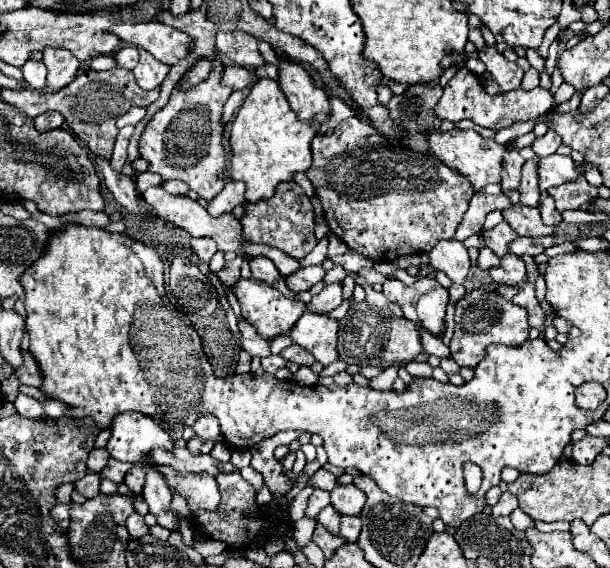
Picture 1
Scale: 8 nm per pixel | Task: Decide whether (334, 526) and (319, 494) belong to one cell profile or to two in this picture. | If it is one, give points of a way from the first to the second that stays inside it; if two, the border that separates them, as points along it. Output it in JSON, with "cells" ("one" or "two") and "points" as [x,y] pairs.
{"cells":"two","points":[[315,519],[318,516],[318,513],[322,511],[322,509],[325,509],[326,507],[328,507],[328,505],[331,504]]}

